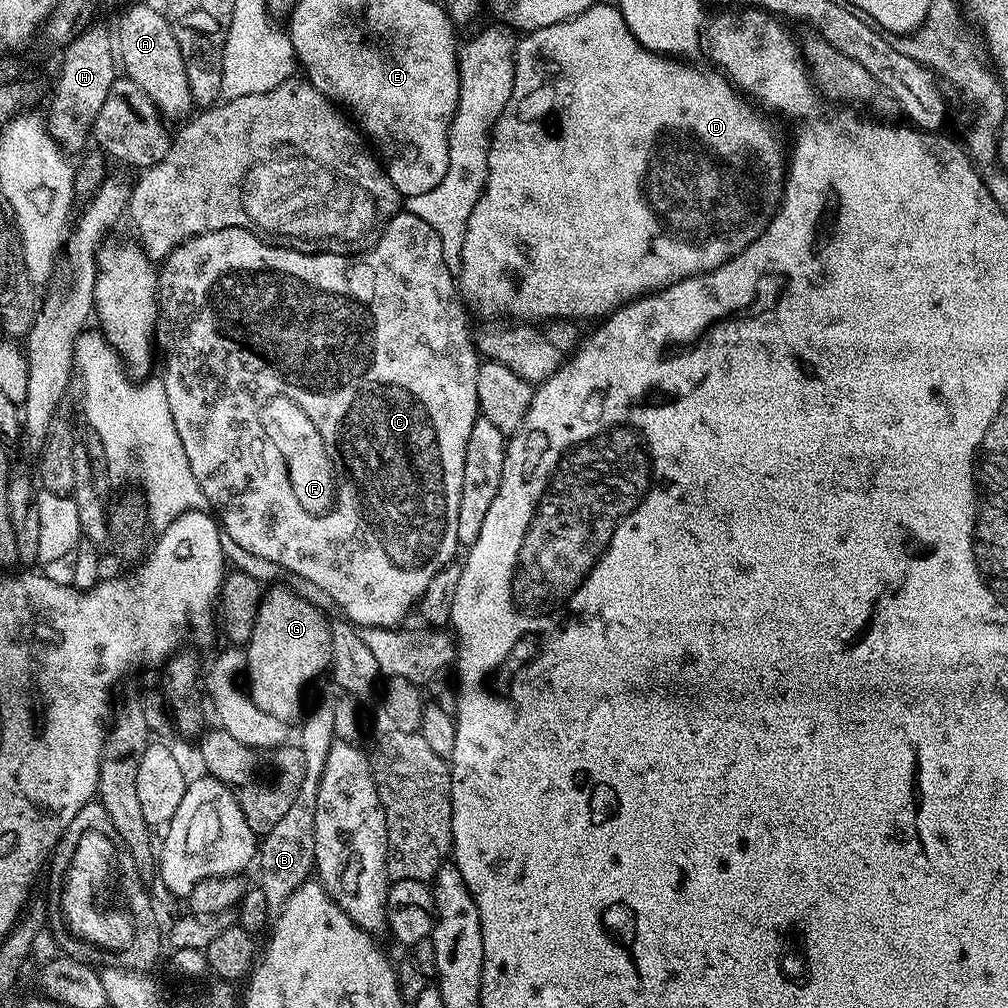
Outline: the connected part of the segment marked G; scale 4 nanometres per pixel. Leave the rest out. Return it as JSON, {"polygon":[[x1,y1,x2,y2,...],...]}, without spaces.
{"polygon":[[273,583,269,587,273,588,263,593,246,645,246,691,260,710,292,722,301,715,300,695,308,680,331,665,332,643,329,617,324,617,306,597,280,583]]}

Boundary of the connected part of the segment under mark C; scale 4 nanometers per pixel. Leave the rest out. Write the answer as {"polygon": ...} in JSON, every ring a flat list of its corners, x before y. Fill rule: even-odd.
{"polygon":[[407,210,397,212,396,216,384,227,384,231,380,233,378,239,369,247,368,251,359,253,355,258,340,256,337,252,299,252,293,248,279,247,261,238,255,232,248,232,245,228,223,228,222,230,214,230,201,236,194,236,190,240,185,240,179,248,174,249,159,265,158,319,155,339,158,341,159,351,160,348,164,351,164,373,162,373,162,379,166,386,166,402,170,402,170,414,184,416,186,414,188,396,196,396,198,376,210,374,212,370,216,372,216,392,212,392,212,408,190,408,190,424,174,424,174,427,178,430,178,438,182,438,182,450,186,450,186,458,190,462,190,470,194,470,194,478,198,478,198,486,202,486,202,494,207,498,209,505,213,509,216,507,217,513,215,512,215,515,218,517,218,523,223,535,238,546,242,546,242,550,251,550,258,558,266,558,266,562,279,564,285,573,293,572,294,575,301,576,306,583,313,584,318,591,325,592,345,612,341,613,351,623,359,627,399,629,405,623,403,620,407,618,408,611,412,607,413,611,421,603,424,591,430,586,434,574,438,574,447,564,453,563,457,559,456,551,461,547,458,542,458,498,462,498,462,466,466,466,466,442,470,442,470,430,474,430,474,422,476,417,480,415,480,407,478,406,478,370,482,360,476,351,473,329,471,327,468,329,467,310,469,311,458,291,454,273,446,266,446,262,442,258,442,242,438,238,438,234,434,234,434,229,427,222,422,222,422,218,410,214],[274,400,288,400,292,406,296,406,306,416,306,420,310,424,316,424,314,430,316,430,316,434,320,438,324,454,334,456,334,462,336,462,336,476,340,476,336,512,332,516,328,516,328,518,314,520,314,524,292,524,292,512,298,512,300,508,294,508,294,504,290,508,284,508,284,504,278,504,278,492,268,492,268,474,262,474,266,470,276,468,276,456,258,456,258,446,260,446,260,434,258,432,266,432,264,414,266,414,266,408]]}

